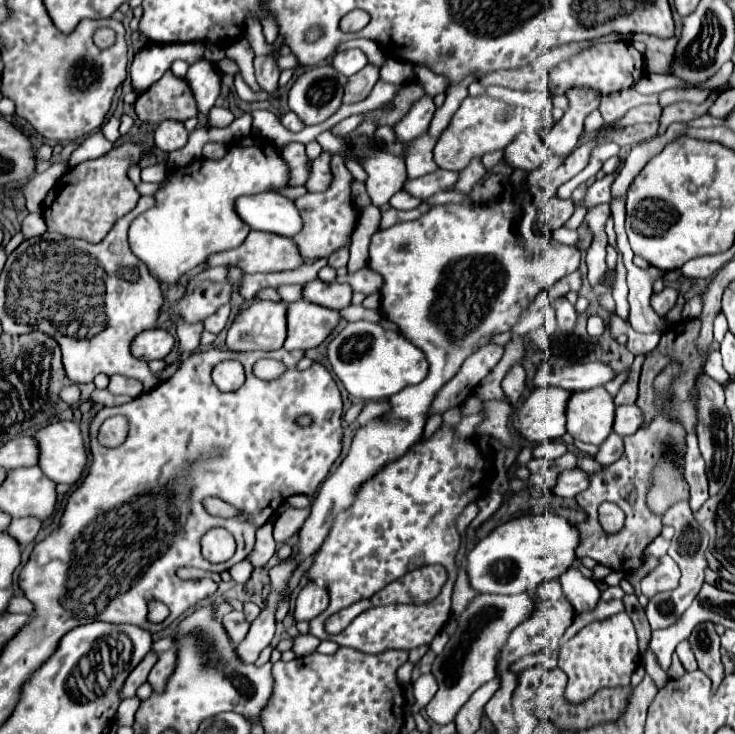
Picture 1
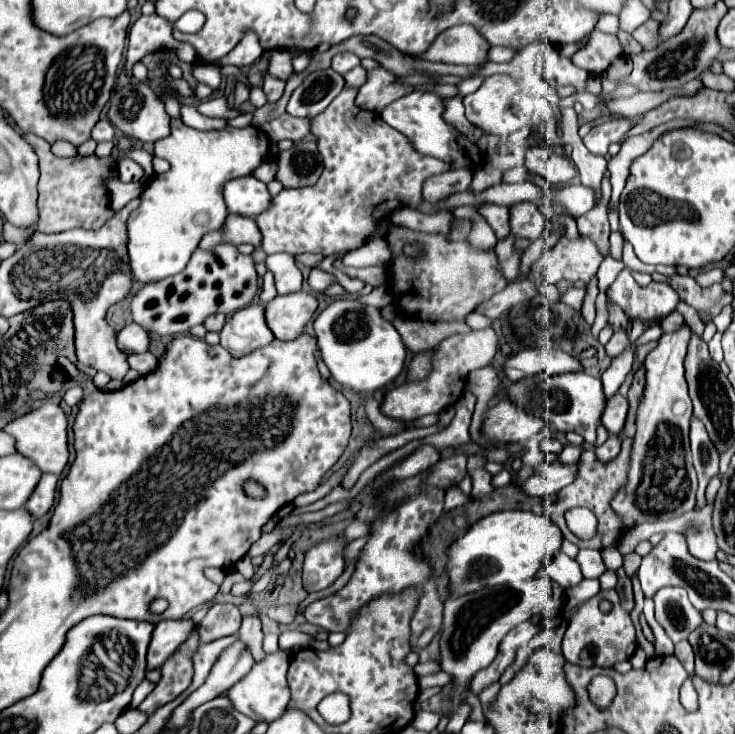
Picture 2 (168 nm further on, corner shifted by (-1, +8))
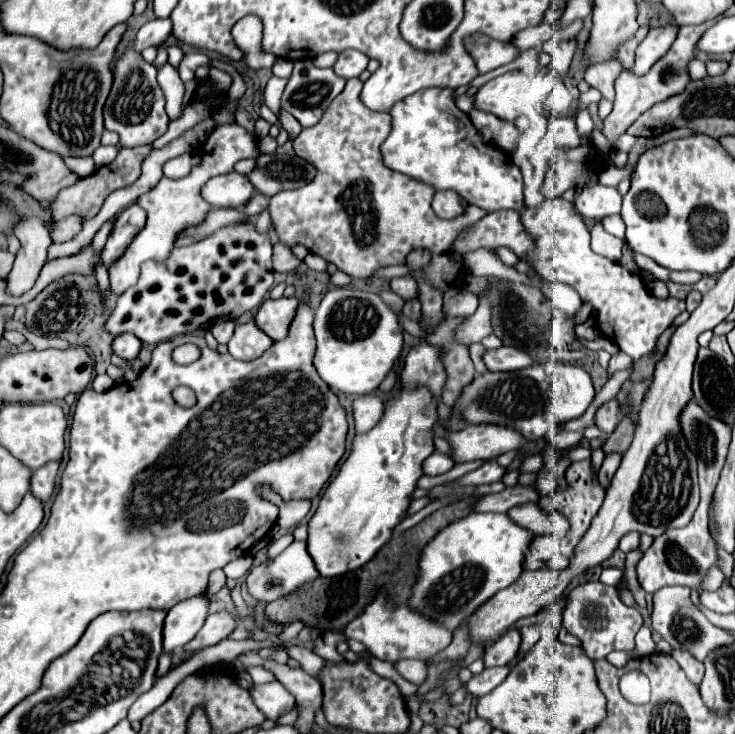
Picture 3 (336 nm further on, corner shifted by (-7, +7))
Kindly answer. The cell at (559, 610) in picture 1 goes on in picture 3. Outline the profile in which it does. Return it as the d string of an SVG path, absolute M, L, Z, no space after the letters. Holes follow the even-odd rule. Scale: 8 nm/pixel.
M519 628L509 630L497 644L493 644L489 648L489 652L483 654L485 668L495 668L495 666L509 664L517 656L519 644L521 644L521 632L519 632Z

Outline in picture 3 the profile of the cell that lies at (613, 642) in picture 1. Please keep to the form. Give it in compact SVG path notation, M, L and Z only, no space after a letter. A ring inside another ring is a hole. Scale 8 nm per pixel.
M585 582L569 592L569 602L563 610L563 626L569 634L579 638L585 654L597 660L613 650L631 652L635 648L635 634L643 626L643 618L635 608L629 608L619 600L617 588L601 582Z

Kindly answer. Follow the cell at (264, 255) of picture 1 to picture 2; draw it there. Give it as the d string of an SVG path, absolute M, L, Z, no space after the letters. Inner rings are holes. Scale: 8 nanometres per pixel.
M229 213L219 231L211 231L203 235L199 247L207 249L207 247L215 247L215 243L235 243L235 245L251 243L255 245L255 249L259 249L259 239L261 239L259 229L251 217Z

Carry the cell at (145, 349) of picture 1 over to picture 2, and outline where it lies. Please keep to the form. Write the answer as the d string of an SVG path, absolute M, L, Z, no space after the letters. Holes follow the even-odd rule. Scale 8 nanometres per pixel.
M131 323L117 333L117 347L123 353L145 353L149 349L149 335L139 325Z

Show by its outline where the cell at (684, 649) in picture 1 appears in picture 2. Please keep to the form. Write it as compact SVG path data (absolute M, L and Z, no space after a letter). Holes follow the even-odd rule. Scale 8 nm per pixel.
M679 641L675 645L675 657L683 663L683 667L689 671L689 675L693 675L693 649L691 649L689 641Z

